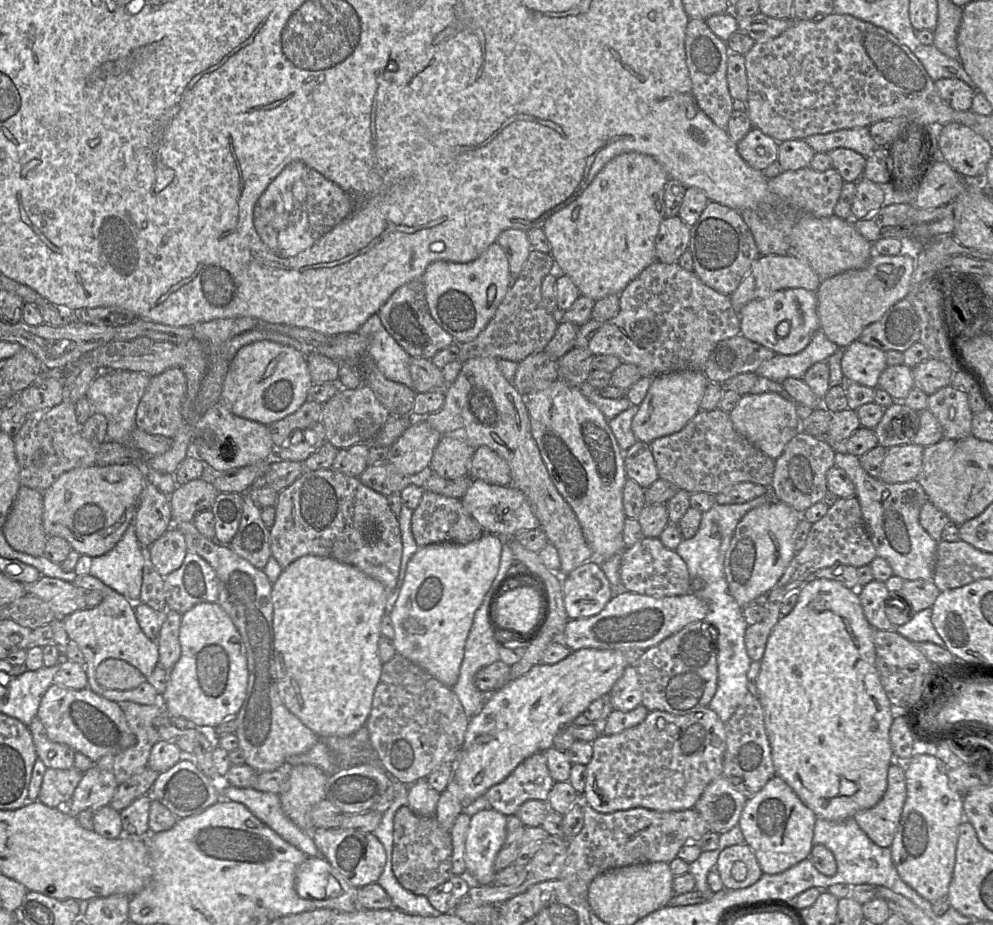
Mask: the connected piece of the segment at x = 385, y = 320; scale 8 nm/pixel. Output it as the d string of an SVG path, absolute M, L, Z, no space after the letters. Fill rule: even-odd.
M421 279L397 288L377 314L387 332L411 357L430 360L438 351L454 342L453 336L440 327L430 315Z

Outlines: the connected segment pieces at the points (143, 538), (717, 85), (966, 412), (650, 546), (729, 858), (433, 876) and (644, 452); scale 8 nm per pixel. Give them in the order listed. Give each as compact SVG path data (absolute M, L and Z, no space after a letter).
M147 481L132 524L140 544L150 547L154 541L173 526L170 497Z
M689 19L685 35L686 64L692 82L692 93L700 109L720 129L726 130L733 112L733 99L727 83L727 59L729 50L702 19Z
M951 385L940 388L928 396L927 409L939 421L943 438L959 440L971 435L973 413L968 394Z
M644 537L622 552L620 577L625 590L642 595L665 597L691 593L691 577L686 563L657 537Z
M746 843L722 850L715 870L727 890L747 888L755 884L763 874L754 852Z
M408 805L401 807L394 817L392 869L398 882L406 890L416 895L426 896L432 889L454 876L452 871L452 839L450 831L444 829L435 816L419 816Z
M637 440L624 451L627 478L634 480L643 489L647 489L659 478L649 444Z

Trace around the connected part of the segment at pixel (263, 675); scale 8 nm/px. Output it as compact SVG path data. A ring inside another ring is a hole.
M193 521L175 522L184 535L188 551L203 557L219 579L218 603L229 615L243 641L248 667L248 686L245 700L237 714L235 732L245 764L258 773L287 767L287 758L301 755L315 746L321 738L305 726L284 705L278 691L274 654L272 585L263 569L253 566L229 545L205 537Z

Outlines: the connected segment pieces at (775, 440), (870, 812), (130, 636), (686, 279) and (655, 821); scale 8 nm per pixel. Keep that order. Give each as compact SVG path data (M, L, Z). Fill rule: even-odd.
M775 392L740 396L729 417L739 434L773 460L782 454L788 441L801 431L798 405Z
M894 761L887 772L887 788L873 807L856 812L853 816L858 826L878 846L890 847L900 821L906 799L904 763Z
M89 574L76 576L74 583L85 591L96 590L102 593L100 604L73 612L63 619L67 634L75 642L85 658L85 670L88 678L87 687L93 692L117 703L132 701L143 705L153 705L161 701L161 695L151 684L151 676L159 664L157 642L149 639L141 629L134 610L134 603L116 592L97 577ZM106 659L122 659L138 669L145 681L131 690L115 690L101 686L96 679L98 666Z
M653 262L632 280L619 295L619 311L607 321L590 318L579 327L574 347L588 349L593 355L607 354L618 357L622 363L634 364L642 377L702 370L711 351L722 340L740 334L740 320L730 296L705 285L693 271L684 270L678 263Z
M582 803L584 824L581 831L569 841L567 857L558 880L564 881L571 893L588 898L591 882L603 872L641 863L670 863L677 857L680 848L687 843L696 843L710 831L708 823L693 808L660 812L643 807L620 810L612 813L595 811Z

